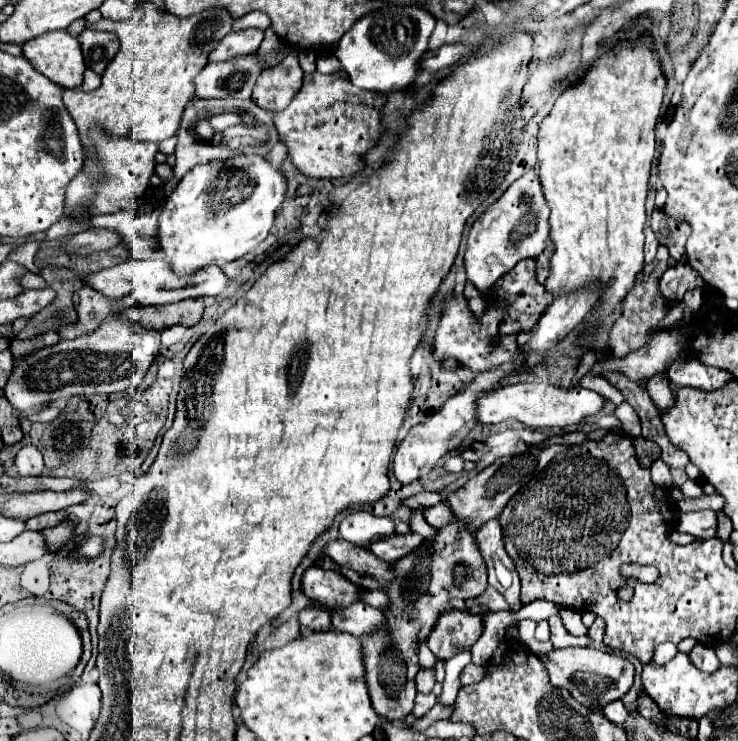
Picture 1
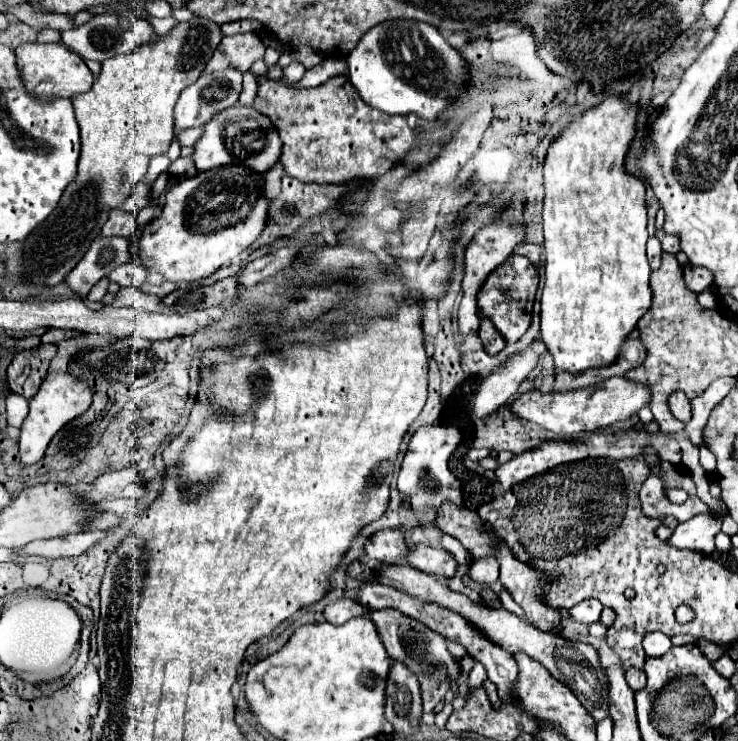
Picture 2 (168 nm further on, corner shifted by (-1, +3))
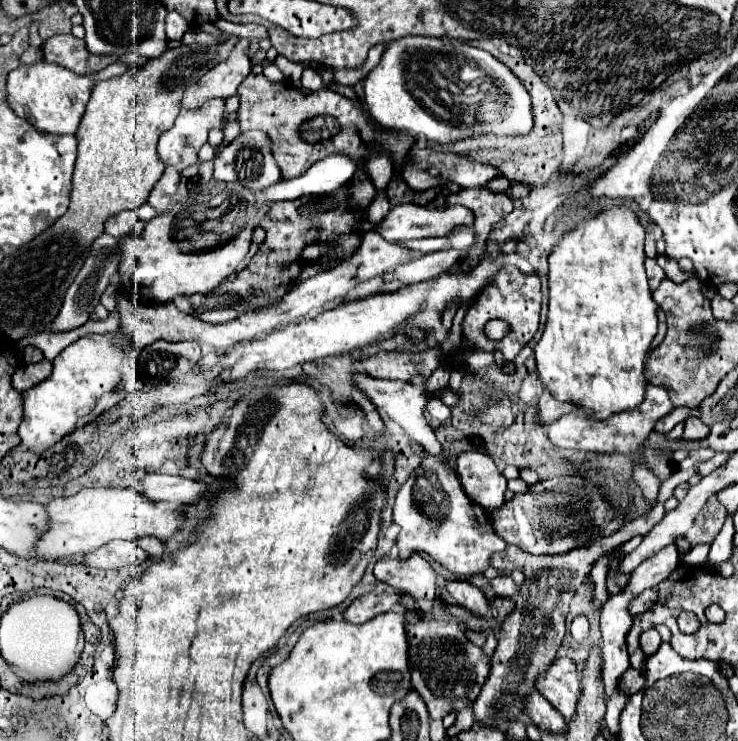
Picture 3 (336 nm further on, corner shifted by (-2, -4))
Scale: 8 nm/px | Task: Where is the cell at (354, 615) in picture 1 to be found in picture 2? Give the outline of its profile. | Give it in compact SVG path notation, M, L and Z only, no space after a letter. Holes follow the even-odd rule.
M387 608L387 610L371 610L371 620L379 628L381 640L389 652L389 656L395 662L405 664L419 680L421 684L421 696L423 696L423 712L433 712L435 706L443 700L445 692L449 690L449 682L457 680L461 674L461 664L457 658L449 654L447 638L433 632L425 624L421 624L415 618L409 618L401 614L399 610Z

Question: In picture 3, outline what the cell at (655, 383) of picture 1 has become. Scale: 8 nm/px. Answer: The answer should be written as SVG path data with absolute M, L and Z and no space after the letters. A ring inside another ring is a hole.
M686 417L686 421L684 421L684 435L682 435L682 439L686 439L686 441L694 441L694 439L702 439L702 437L706 437L710 433L710 427L706 425L706 423L702 423L698 417Z

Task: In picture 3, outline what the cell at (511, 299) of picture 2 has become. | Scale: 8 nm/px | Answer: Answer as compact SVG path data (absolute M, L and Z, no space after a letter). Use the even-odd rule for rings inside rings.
M504 265L496 279L478 295L478 299L474 301L474 305L468 309L466 317L464 317L464 337L470 343L476 343L478 347L492 351L494 347L490 347L490 339L484 333L484 325L492 319L502 319L510 325L510 331L504 335L504 339L500 343L496 343L496 349L502 351L502 355L506 359L514 359L518 355L518 351L534 337L534 333L538 331L538 323L540 323L540 303L542 303L542 295L540 295L540 279L536 275L524 275L520 269L512 267L512 265Z

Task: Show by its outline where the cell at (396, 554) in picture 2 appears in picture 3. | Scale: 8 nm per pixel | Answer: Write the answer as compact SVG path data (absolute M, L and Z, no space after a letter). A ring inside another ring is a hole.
M384 555L374 565L374 575L378 581L388 583L400 593L408 593L414 599L436 599L436 573L430 563L420 557L412 555L408 559L398 559Z

